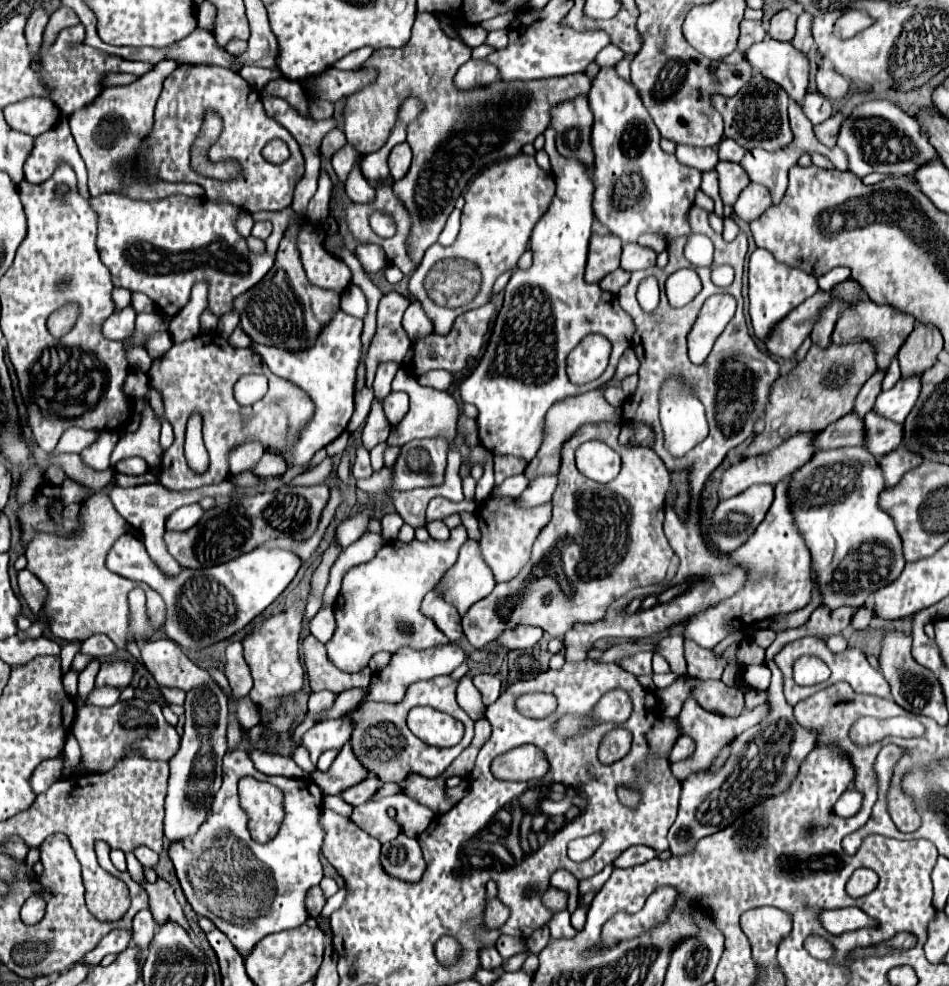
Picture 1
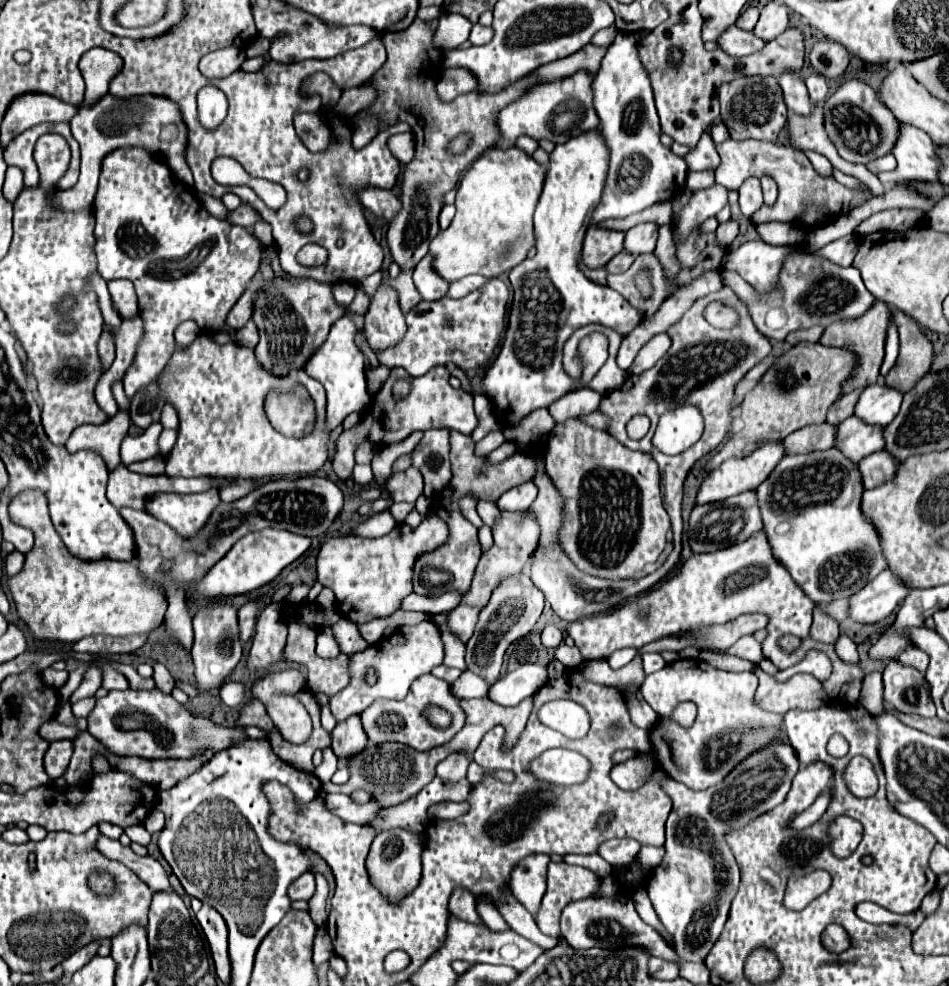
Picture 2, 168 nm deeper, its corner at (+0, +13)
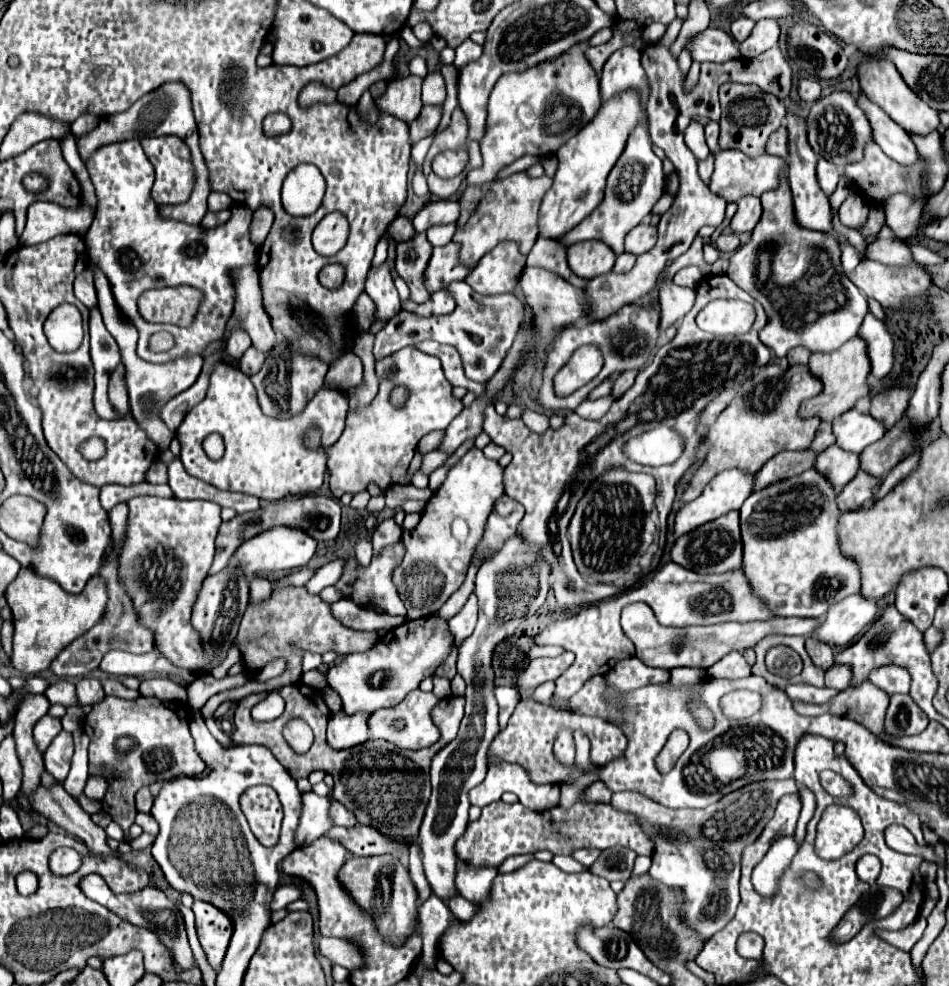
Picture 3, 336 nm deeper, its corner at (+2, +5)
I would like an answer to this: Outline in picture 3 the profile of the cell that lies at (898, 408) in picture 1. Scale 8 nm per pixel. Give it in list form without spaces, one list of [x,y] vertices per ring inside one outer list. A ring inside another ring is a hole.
[[[851,408],[839,418],[833,420],[837,446],[841,446],[847,452],[863,452],[869,444],[883,438],[887,428],[875,420],[871,414],[861,414],[859,410]]]

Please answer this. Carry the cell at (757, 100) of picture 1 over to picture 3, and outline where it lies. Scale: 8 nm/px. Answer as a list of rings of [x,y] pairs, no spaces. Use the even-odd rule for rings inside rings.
[[[723,84],[719,88],[719,100],[721,100],[721,136],[719,136],[719,148],[737,148],[745,152],[751,158],[757,158],[765,154],[765,146],[769,136],[783,124],[785,118],[785,106],[781,100],[769,92],[763,92],[759,86],[753,84]]]

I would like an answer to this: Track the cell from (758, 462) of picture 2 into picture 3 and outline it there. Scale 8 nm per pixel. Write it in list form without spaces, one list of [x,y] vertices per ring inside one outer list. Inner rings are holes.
[[[731,468],[731,470],[725,470],[721,474],[717,474],[703,490],[703,494],[699,498],[695,498],[693,502],[685,504],[679,512],[677,512],[677,518],[675,518],[675,538],[685,534],[685,532],[691,532],[693,528],[709,522],[709,520],[715,520],[723,514],[727,514],[729,510],[739,510],[741,504],[751,496],[753,492],[753,484],[755,484],[755,474],[751,472],[743,472],[743,470],[737,470],[737,468]]]

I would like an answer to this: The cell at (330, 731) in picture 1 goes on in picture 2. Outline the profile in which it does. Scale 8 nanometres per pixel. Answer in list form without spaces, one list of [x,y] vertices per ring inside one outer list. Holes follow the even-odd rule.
[[[425,620],[415,626],[397,628],[391,636],[379,640],[377,644],[355,652],[349,656],[349,686],[331,698],[331,712],[337,720],[347,716],[361,714],[377,698],[403,700],[409,692],[409,686],[421,674],[429,674],[435,666],[443,662],[443,640],[435,622]]]

